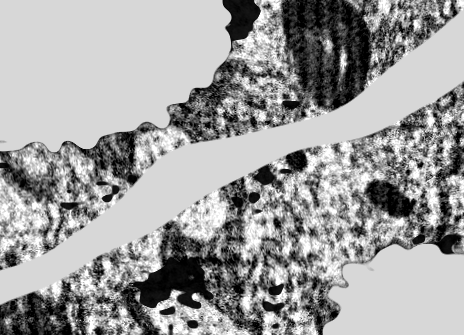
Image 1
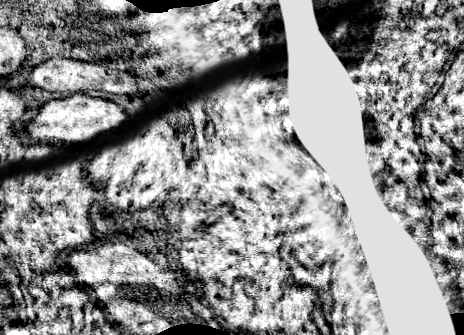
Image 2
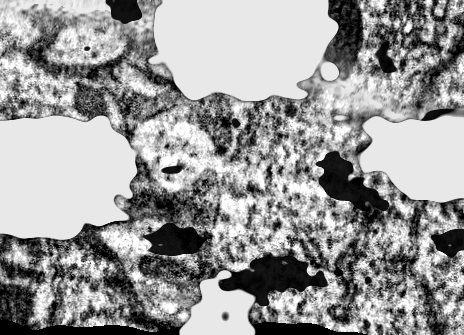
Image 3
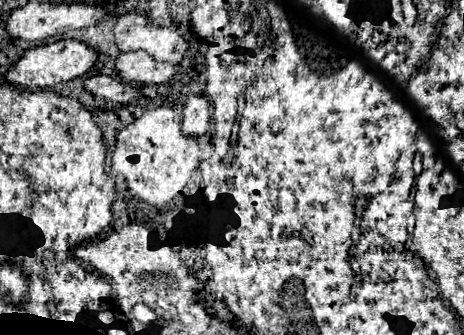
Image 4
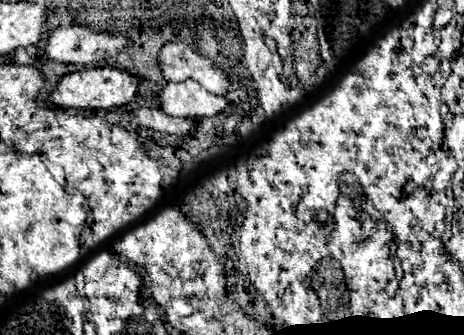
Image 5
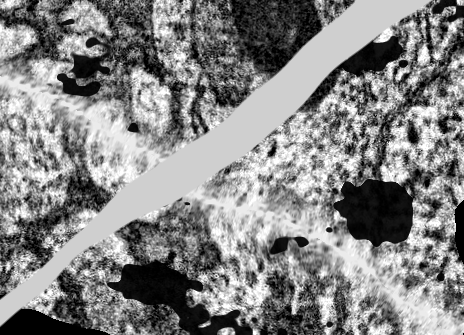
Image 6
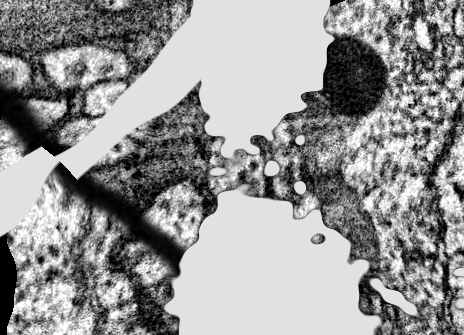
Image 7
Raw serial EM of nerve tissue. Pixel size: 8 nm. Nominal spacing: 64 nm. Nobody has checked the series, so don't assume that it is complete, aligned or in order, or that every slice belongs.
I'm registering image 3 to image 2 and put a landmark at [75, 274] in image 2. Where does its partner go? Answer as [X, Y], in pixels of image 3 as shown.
[109, 244]

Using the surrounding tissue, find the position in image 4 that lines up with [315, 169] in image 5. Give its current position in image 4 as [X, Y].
[280, 189]

